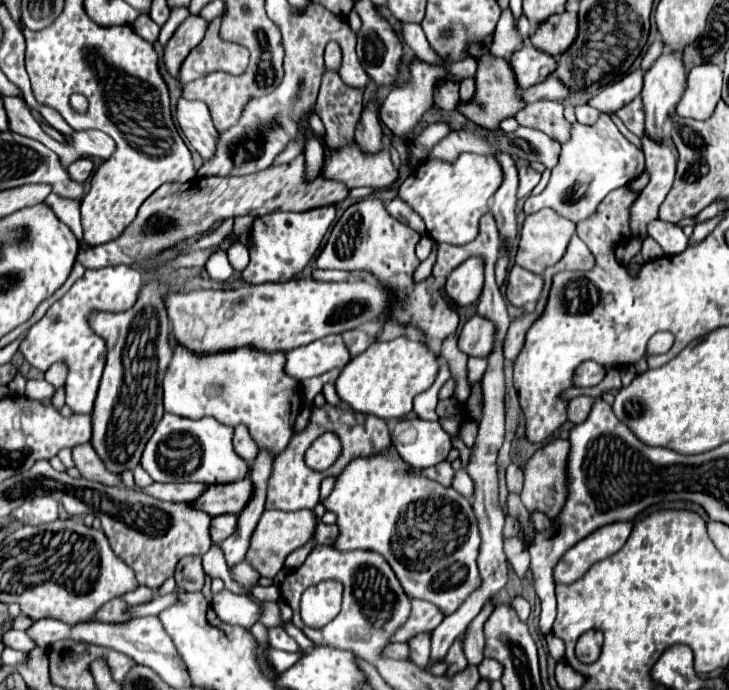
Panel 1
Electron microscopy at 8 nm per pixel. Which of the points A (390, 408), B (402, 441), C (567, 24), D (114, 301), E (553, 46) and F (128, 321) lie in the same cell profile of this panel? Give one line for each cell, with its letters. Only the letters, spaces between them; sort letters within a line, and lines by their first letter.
A
B
C E
D
F

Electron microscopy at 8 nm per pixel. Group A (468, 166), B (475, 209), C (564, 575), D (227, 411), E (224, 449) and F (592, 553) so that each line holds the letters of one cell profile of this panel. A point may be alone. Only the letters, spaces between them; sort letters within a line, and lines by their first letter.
A B
C F
D
E

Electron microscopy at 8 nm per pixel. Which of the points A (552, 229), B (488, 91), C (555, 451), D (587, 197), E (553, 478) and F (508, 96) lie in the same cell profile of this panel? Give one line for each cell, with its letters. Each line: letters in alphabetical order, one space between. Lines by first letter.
A
B F
C E
D

